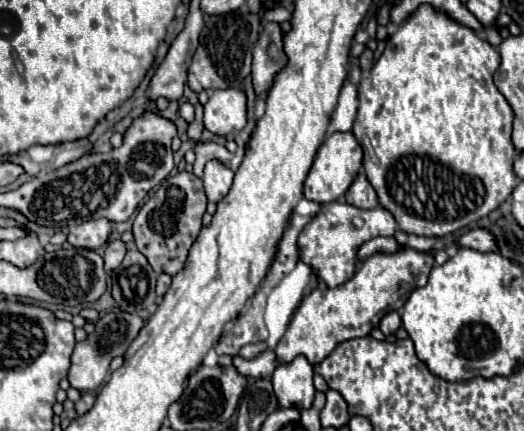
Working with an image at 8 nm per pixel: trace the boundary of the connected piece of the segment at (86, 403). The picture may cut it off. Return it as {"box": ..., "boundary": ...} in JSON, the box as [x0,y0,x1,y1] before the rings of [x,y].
{"box":[75,391,95,415],"boundary":[[[91,391],[83,393],[81,399],[75,403],[75,411],[77,411],[77,415],[87,413],[87,411],[93,407],[93,403],[95,403],[95,393],[91,393]]]}

